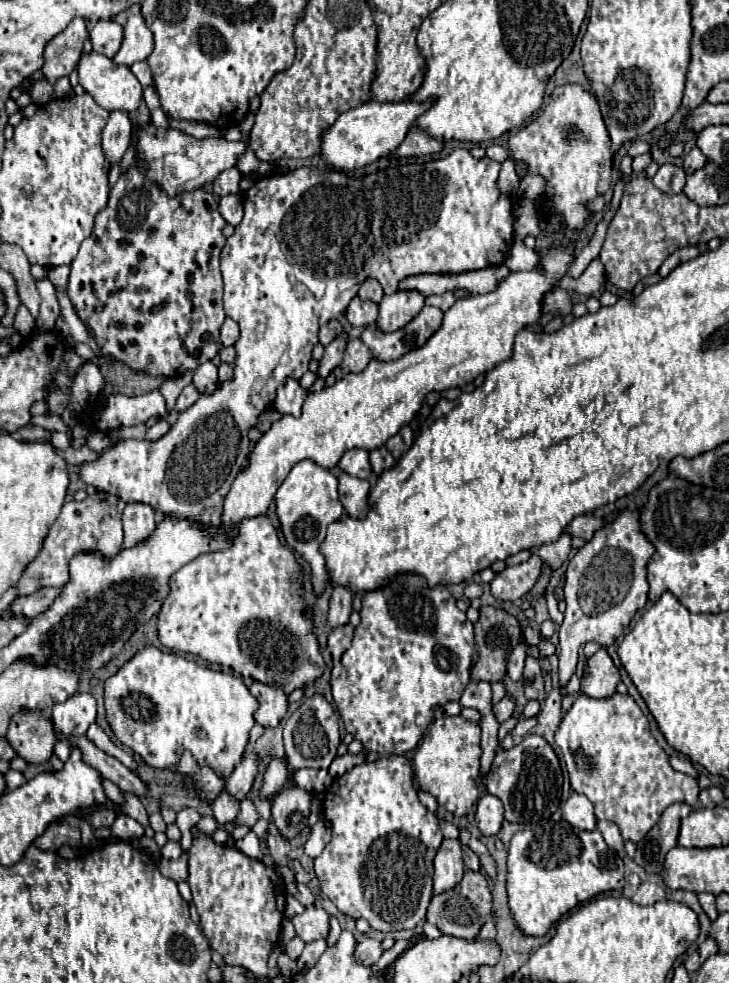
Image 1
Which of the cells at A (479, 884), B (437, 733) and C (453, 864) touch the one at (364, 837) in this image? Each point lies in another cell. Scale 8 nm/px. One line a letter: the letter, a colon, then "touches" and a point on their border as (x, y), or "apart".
A: touches (427, 907)
B: touches (414, 775)
C: touches (433, 866)

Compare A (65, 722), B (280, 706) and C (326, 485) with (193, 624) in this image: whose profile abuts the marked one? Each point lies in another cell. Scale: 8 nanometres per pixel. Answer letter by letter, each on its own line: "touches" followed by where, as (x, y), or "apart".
A: apart
B: touches (272, 686)
C: touches (292, 549)

